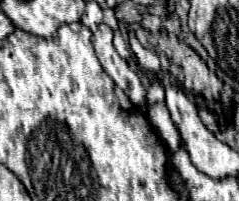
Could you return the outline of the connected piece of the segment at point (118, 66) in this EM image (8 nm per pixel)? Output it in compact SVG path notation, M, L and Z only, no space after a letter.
M99 25L97 35L93 35L93 45L95 53L103 65L103 69L111 75L115 85L119 85L127 97L133 101L135 107L145 107L147 105L147 89L141 83L139 75L129 69L127 61L121 59L113 47L113 31L107 25Z

